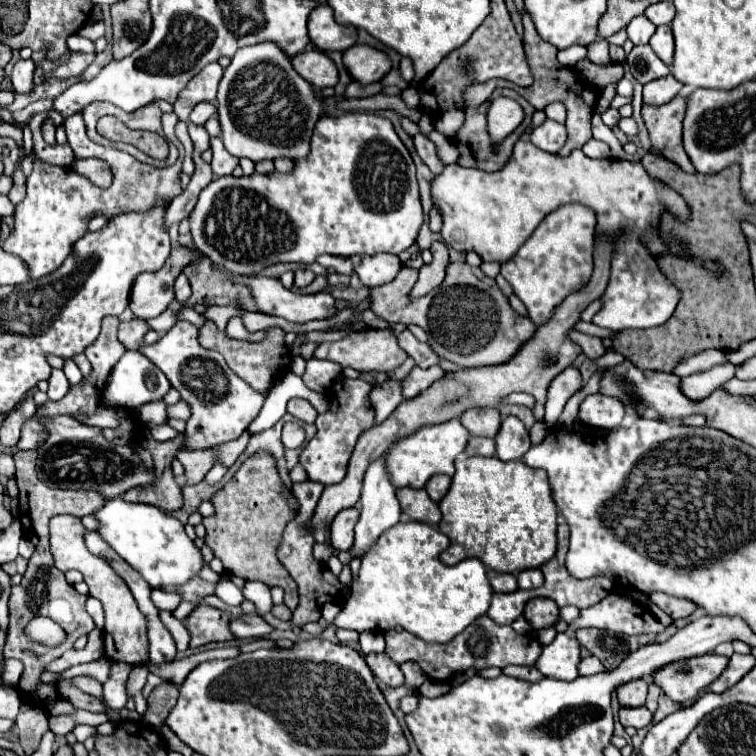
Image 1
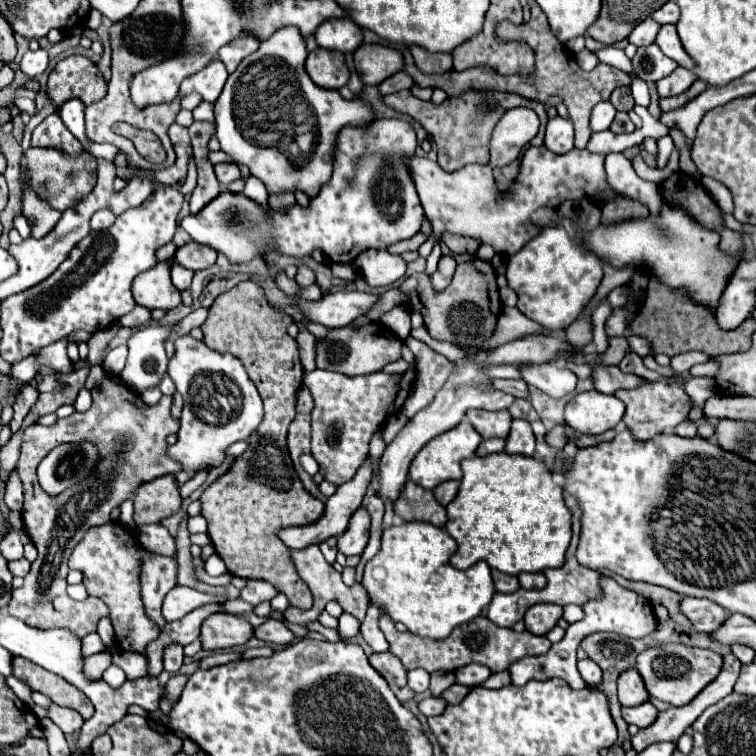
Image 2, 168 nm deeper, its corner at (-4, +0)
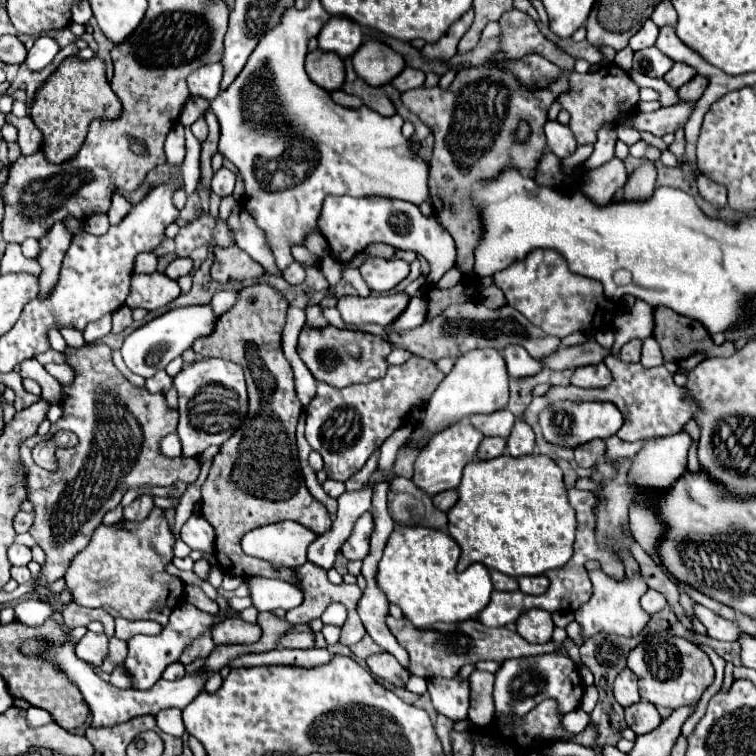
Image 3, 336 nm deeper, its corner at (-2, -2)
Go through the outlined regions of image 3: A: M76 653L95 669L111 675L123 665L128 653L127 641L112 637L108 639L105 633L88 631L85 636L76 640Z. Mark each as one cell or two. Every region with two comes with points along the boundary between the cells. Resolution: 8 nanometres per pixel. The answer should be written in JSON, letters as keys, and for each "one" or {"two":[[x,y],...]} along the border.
{"A":{"two":[[108,639],[107,655],[100,663],[99,668]]}}

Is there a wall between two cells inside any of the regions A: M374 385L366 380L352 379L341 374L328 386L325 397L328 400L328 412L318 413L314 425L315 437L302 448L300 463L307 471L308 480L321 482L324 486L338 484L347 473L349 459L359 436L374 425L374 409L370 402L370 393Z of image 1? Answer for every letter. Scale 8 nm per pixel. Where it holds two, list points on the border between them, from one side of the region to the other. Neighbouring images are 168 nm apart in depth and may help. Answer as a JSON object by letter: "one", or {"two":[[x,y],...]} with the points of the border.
{"A":"one"}

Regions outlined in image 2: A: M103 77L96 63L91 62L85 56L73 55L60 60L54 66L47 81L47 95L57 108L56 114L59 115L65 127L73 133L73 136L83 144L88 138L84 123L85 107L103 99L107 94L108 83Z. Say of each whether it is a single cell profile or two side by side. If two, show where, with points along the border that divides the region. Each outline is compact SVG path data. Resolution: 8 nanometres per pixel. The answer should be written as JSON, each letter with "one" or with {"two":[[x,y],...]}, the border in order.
{"A":{"two":[[86,105],[76,96],[67,99],[58,109]]}}

